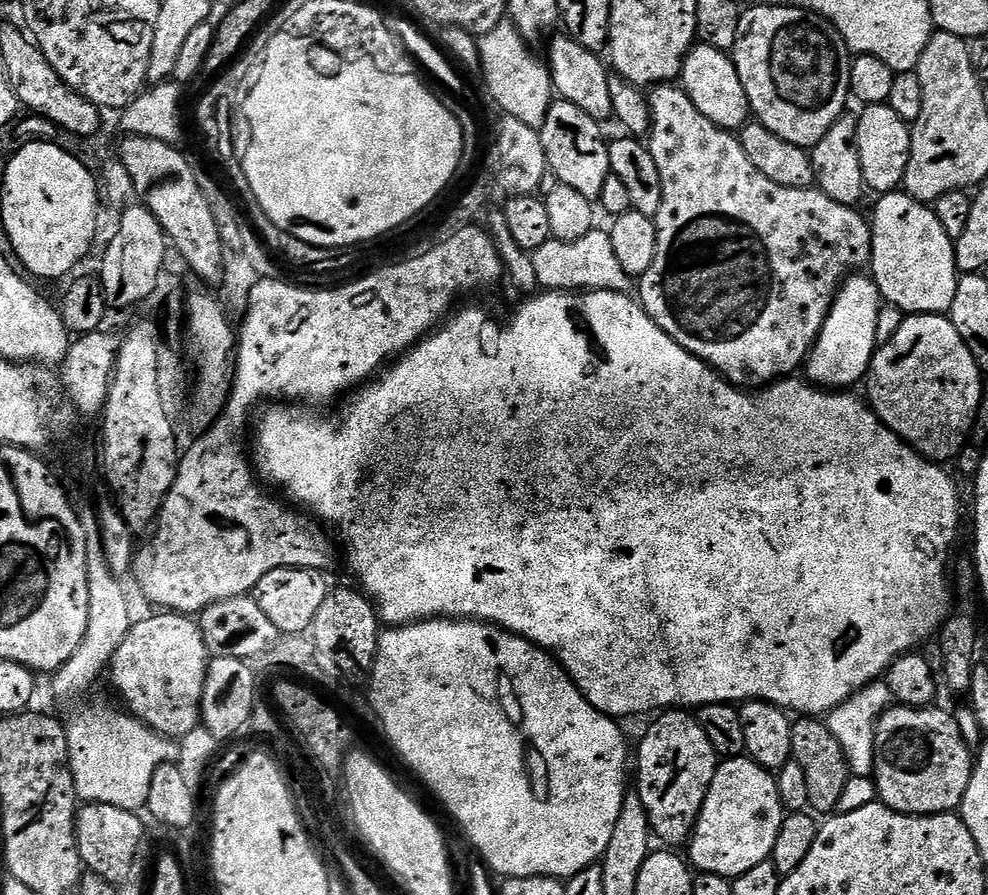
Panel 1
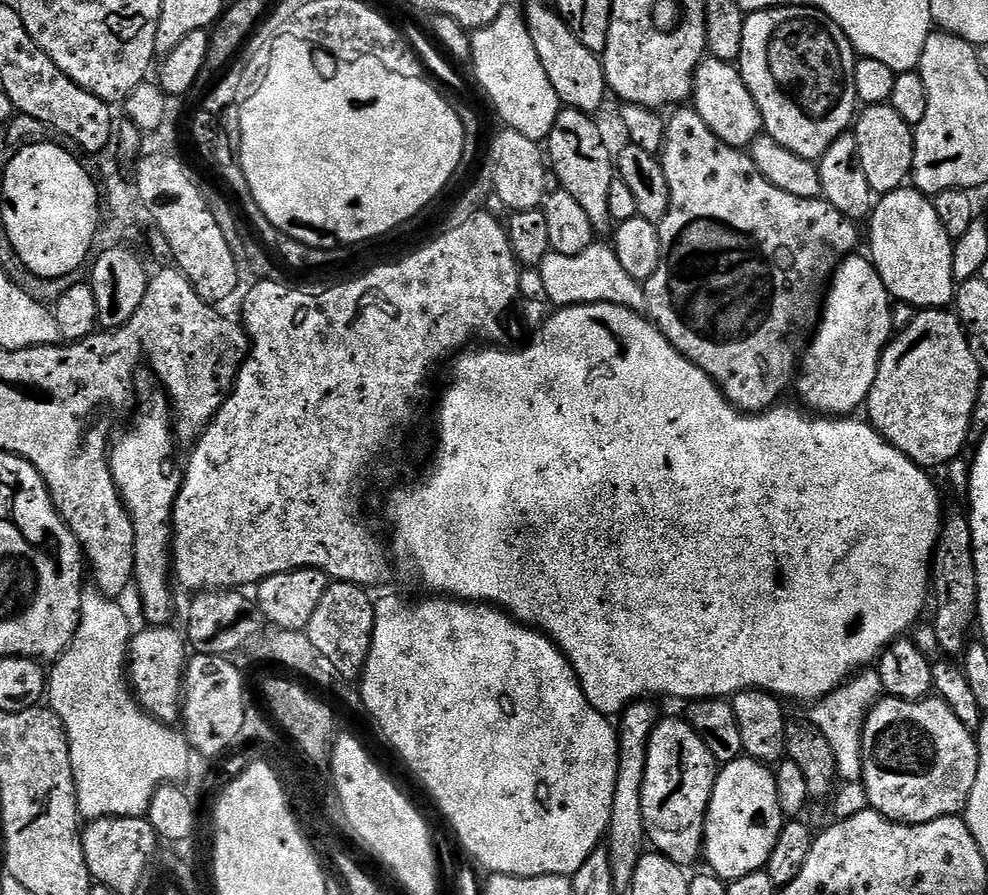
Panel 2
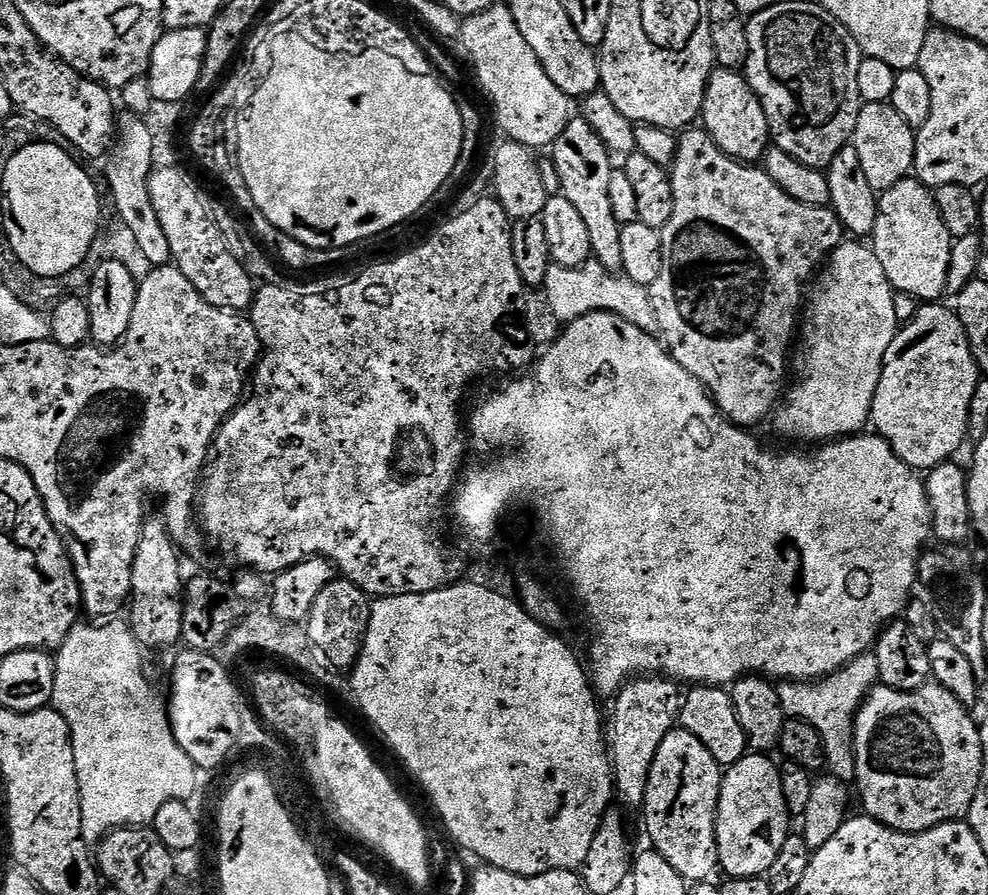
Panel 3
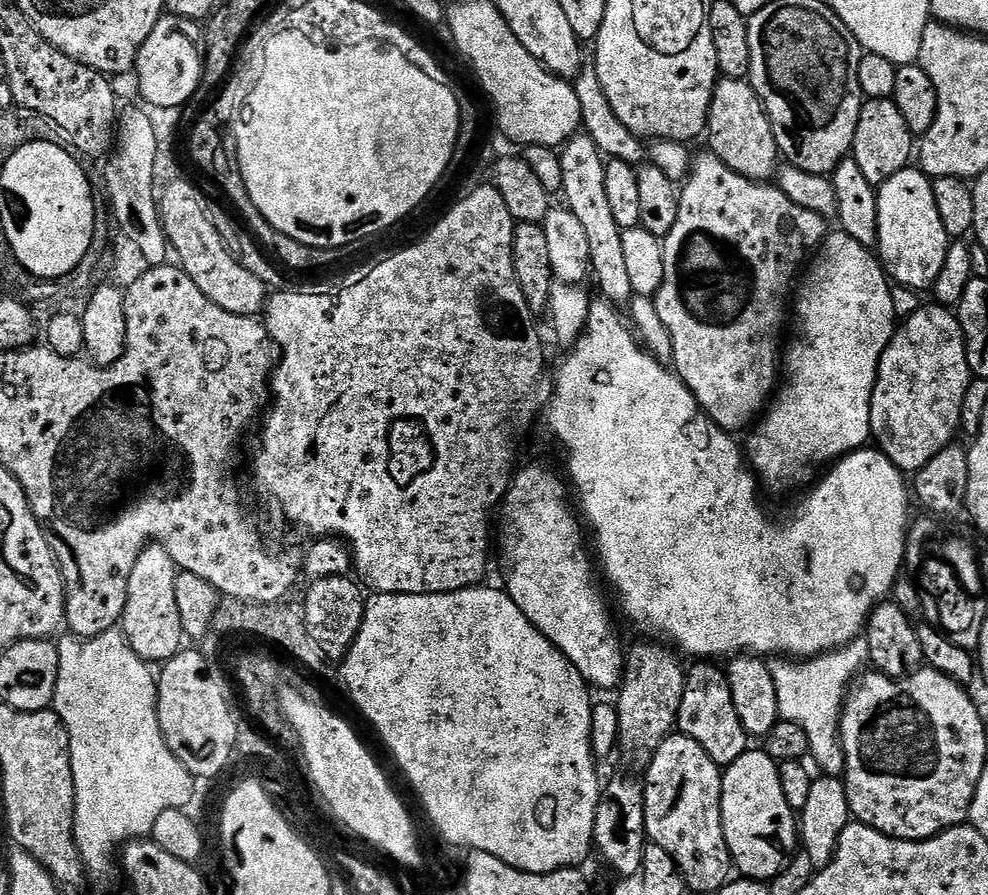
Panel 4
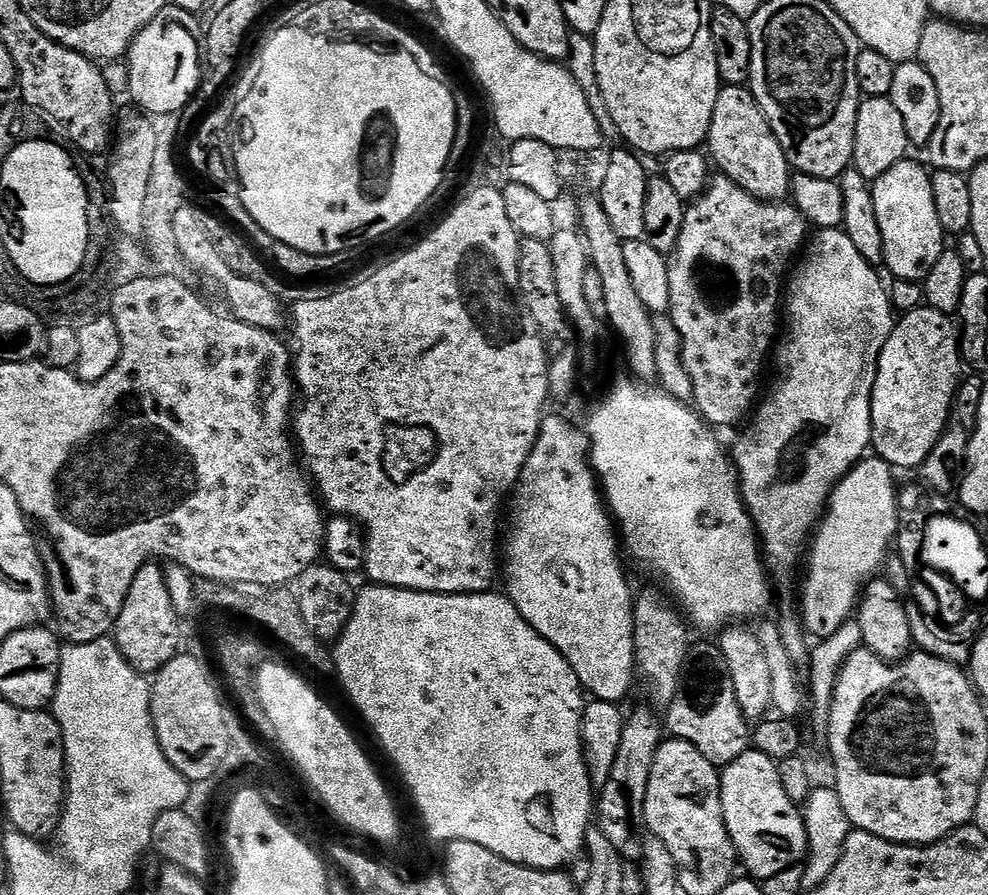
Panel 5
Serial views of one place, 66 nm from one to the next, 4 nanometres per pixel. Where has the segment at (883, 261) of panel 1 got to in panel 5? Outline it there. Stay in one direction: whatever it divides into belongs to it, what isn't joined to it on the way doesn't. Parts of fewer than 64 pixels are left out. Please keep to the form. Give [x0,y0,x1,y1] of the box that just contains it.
[872,158,946,282]

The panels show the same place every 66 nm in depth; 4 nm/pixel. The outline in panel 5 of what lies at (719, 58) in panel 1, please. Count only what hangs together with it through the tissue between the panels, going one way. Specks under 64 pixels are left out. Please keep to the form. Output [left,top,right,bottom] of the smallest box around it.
[706,86,794,202]

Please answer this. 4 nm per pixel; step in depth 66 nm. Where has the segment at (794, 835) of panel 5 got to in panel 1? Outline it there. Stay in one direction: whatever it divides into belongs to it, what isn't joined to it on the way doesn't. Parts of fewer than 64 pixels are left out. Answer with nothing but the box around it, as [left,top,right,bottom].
[690,755,785,878]

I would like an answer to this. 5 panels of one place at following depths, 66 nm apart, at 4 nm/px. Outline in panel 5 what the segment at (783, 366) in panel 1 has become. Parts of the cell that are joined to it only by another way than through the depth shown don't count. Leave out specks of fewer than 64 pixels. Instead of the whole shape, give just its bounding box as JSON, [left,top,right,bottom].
[668,174,810,430]

